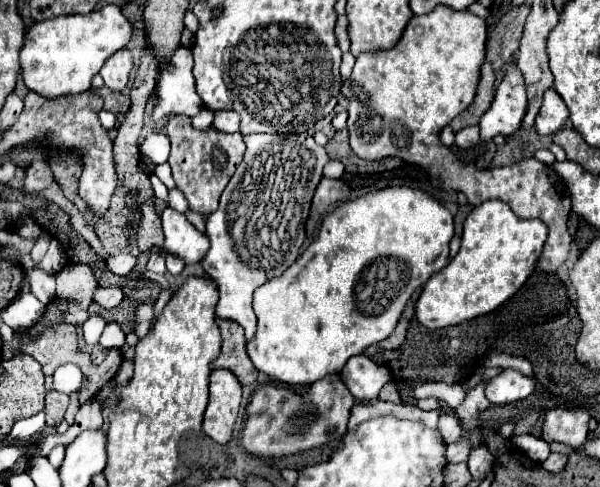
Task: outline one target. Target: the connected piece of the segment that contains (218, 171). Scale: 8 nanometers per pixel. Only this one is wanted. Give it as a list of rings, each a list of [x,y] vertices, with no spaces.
[[[175,115],[167,123],[167,135],[171,141],[171,155],[169,165],[173,169],[173,179],[177,189],[187,197],[189,209],[201,215],[211,215],[217,205],[223,189],[227,187],[231,175],[235,173],[237,165],[245,153],[245,141],[241,133],[221,133],[209,127],[207,131],[195,129],[191,125],[191,117]]]

